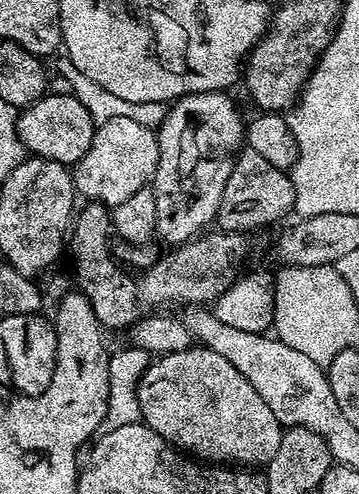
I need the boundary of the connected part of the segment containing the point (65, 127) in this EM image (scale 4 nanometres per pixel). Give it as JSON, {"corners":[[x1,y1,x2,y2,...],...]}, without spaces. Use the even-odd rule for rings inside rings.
{"corners":[[46,94,24,109,17,118,17,137,23,142,26,153,72,166,80,162,83,154,87,154,95,125,91,114,87,114,87,106,83,106,77,96,64,95]]}

